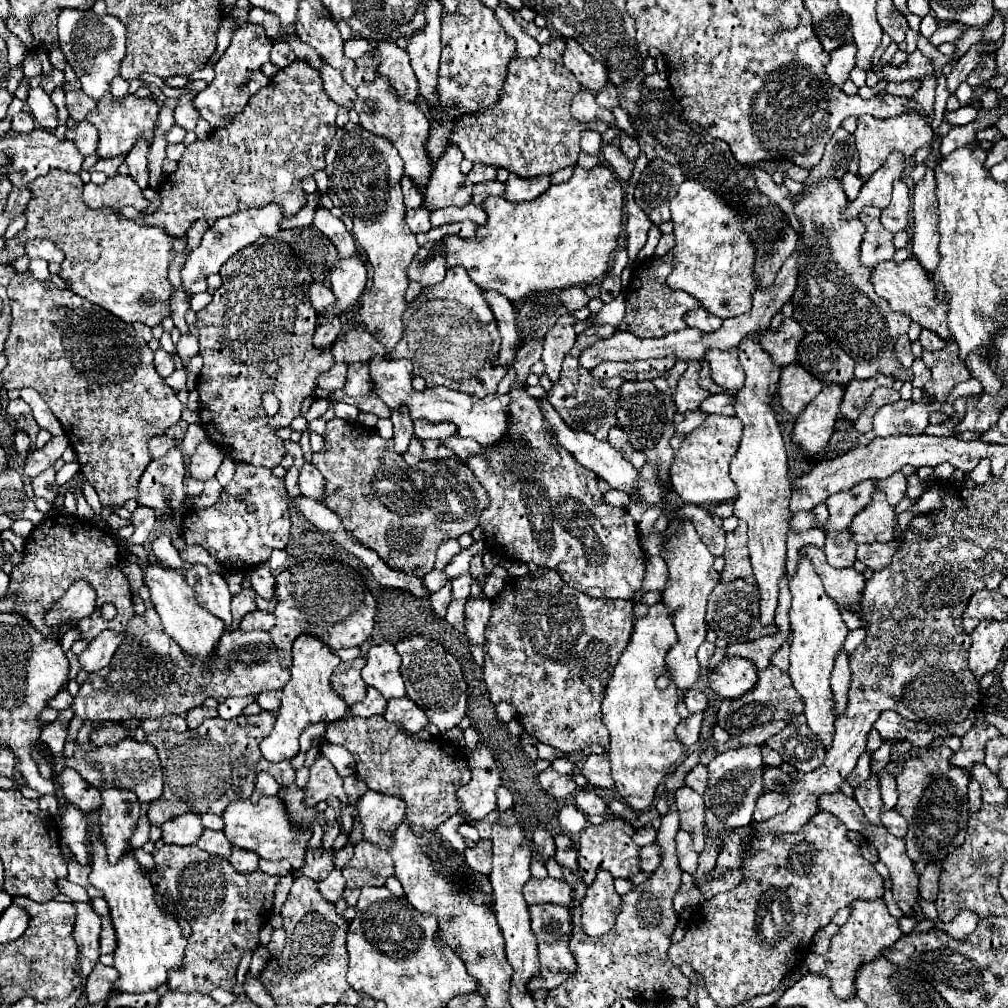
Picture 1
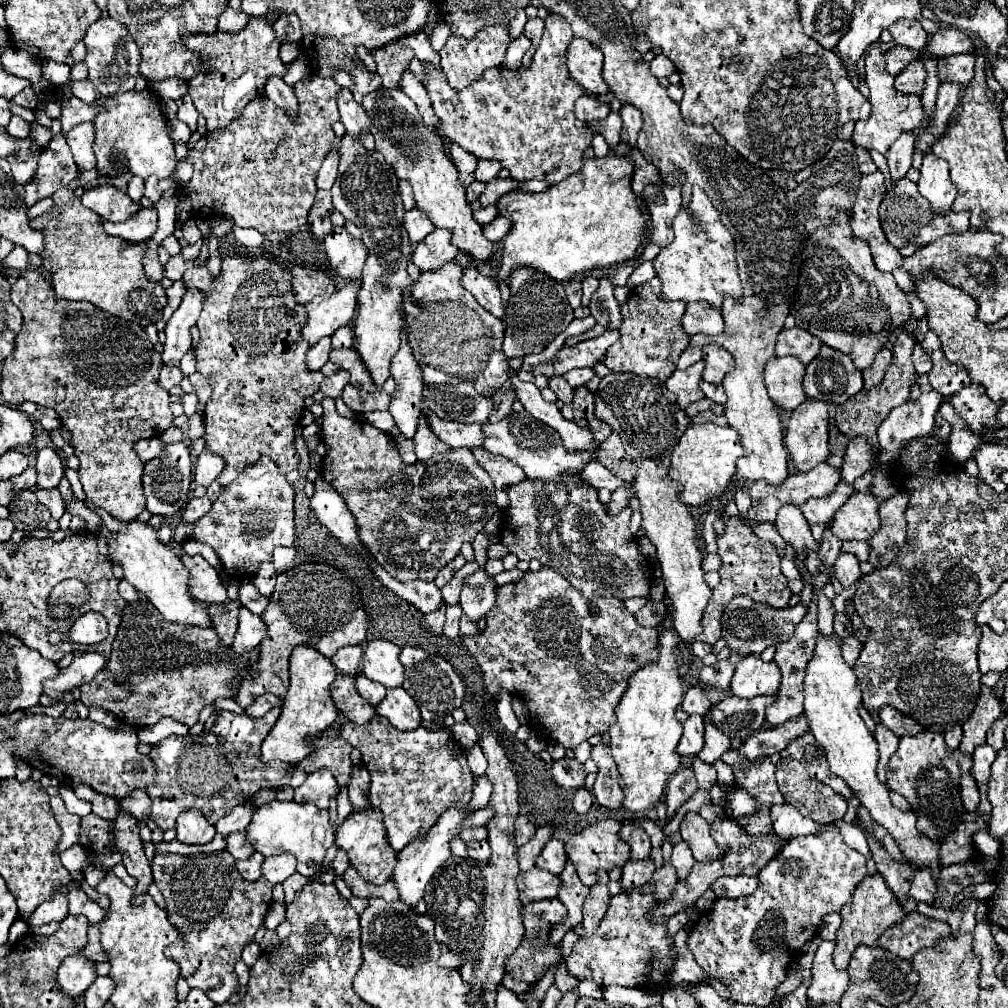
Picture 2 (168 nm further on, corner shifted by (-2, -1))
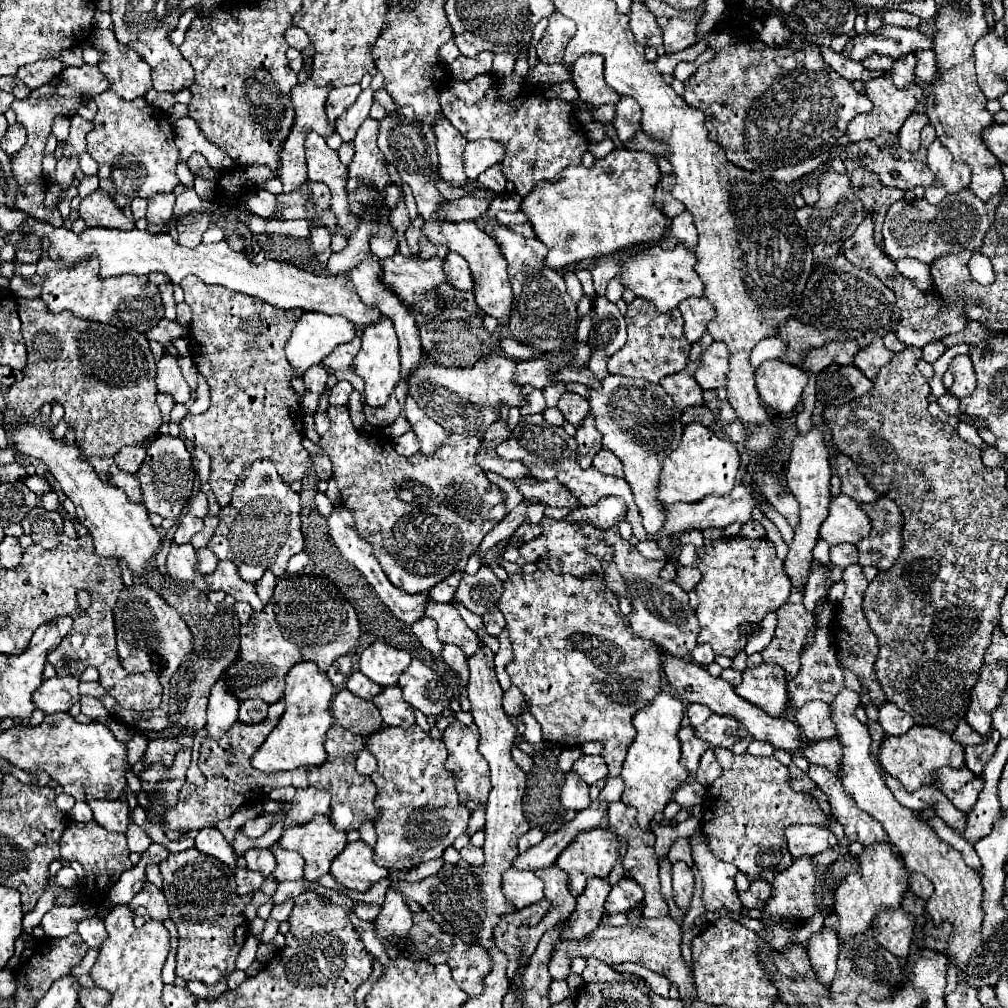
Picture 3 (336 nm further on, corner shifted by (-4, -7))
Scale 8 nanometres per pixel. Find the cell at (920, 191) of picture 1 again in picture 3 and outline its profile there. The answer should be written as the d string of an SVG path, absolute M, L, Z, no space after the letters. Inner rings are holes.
M938 139L928 147L928 167L946 193L956 193L970 185L970 167L964 161L954 161L952 153Z

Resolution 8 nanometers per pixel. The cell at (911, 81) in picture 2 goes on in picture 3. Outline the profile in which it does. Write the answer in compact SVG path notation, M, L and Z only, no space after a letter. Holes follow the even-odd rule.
M914 53L902 55L892 63L892 69L888 71L890 79L898 87L908 87L916 77L914 77Z

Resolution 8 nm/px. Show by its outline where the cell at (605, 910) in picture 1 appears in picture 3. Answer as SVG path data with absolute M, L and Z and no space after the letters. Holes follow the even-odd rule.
M590 877L586 891L576 899L576 911L572 913L562 939L566 937L584 937L592 929L598 927L602 915L604 915L604 901L610 893L610 883L608 879L600 877Z

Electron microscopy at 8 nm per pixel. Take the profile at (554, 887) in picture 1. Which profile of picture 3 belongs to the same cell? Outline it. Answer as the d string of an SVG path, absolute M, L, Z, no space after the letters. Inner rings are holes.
M514 867L502 873L502 891L514 909L522 909L534 901L544 899L542 881L532 871L520 871Z

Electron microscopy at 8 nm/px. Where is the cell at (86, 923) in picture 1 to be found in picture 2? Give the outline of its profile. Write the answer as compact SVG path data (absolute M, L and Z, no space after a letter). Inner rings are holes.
M82 951L66 957L58 969L58 985L72 997L82 995L96 977L96 963L86 959Z

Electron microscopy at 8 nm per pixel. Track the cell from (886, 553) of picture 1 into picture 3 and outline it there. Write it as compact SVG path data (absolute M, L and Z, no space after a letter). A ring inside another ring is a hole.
M840 543L840 545L830 547L830 563L836 565L836 567L840 567L840 569L846 569L848 565L858 563L858 553L856 553L854 545Z

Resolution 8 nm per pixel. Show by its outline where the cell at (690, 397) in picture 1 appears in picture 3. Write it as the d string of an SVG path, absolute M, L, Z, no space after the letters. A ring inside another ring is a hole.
M688 361L688 365L678 371L672 373L668 377L662 377L660 385L666 389L666 393L672 397L676 409L686 409L686 407L700 407L704 405L702 401L702 389L694 379L694 371L698 369L698 361Z

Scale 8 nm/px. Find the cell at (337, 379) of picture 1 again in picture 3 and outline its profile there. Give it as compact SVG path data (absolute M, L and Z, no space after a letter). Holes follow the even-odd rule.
M338 381L338 383L332 387L332 391L330 391L330 405L334 405L334 407L346 405L346 403L348 403L348 397L350 397L352 391L354 391L354 387L352 387L350 383L346 383L346 381Z

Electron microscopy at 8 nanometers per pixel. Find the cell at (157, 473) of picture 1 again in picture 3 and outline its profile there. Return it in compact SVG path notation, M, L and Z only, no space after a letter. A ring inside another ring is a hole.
M158 435L158 439L146 449L146 459L140 465L136 477L142 485L142 501L148 513L158 513L164 519L176 519L192 497L194 487L194 467L184 441L180 437Z

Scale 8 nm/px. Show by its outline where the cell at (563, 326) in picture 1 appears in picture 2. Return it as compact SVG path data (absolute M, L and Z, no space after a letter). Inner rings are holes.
M554 375L550 381L548 381L548 387L558 395L558 399L562 403L570 403L572 401L572 387L566 383L566 379L562 375Z

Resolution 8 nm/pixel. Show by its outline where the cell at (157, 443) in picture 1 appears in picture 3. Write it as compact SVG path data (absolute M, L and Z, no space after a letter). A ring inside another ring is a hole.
M134 445L134 447L122 447L122 449L116 453L114 461L116 461L116 465L118 465L122 471L126 471L126 473L136 473L136 471L140 469L144 457L146 457L146 449Z

